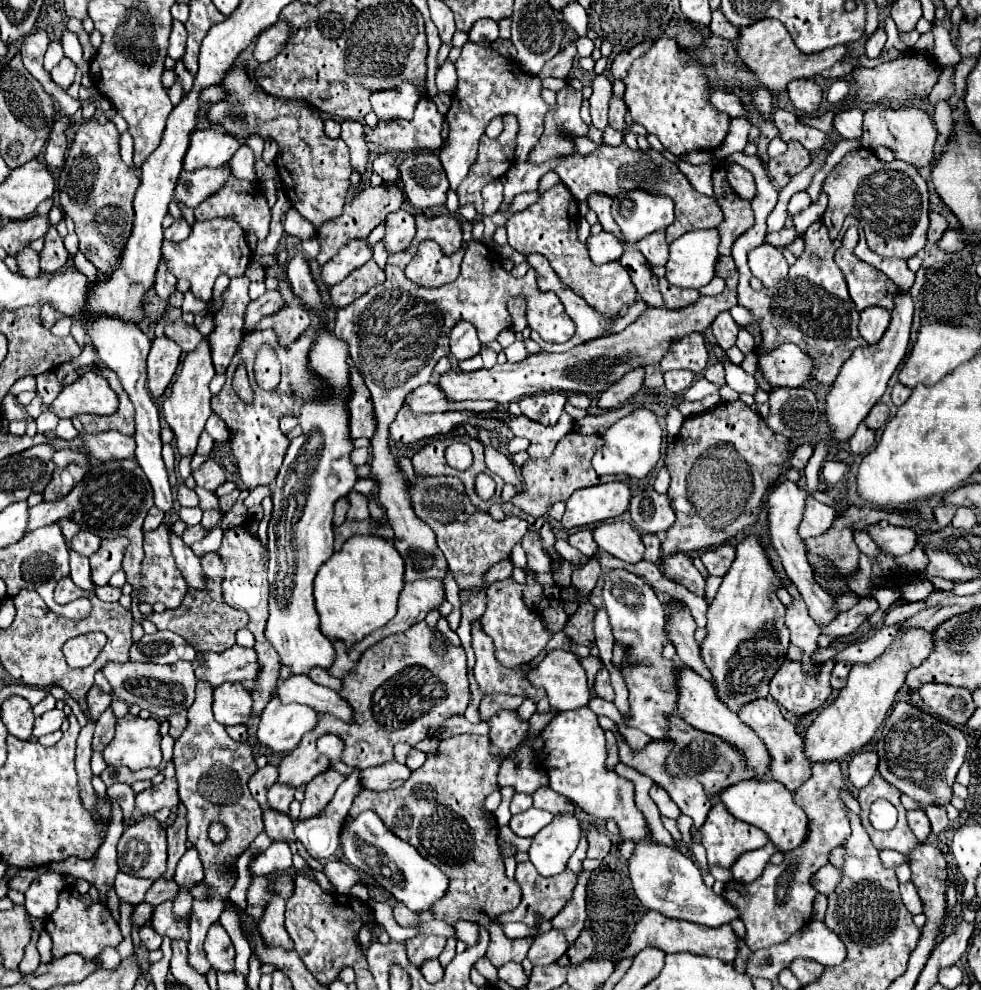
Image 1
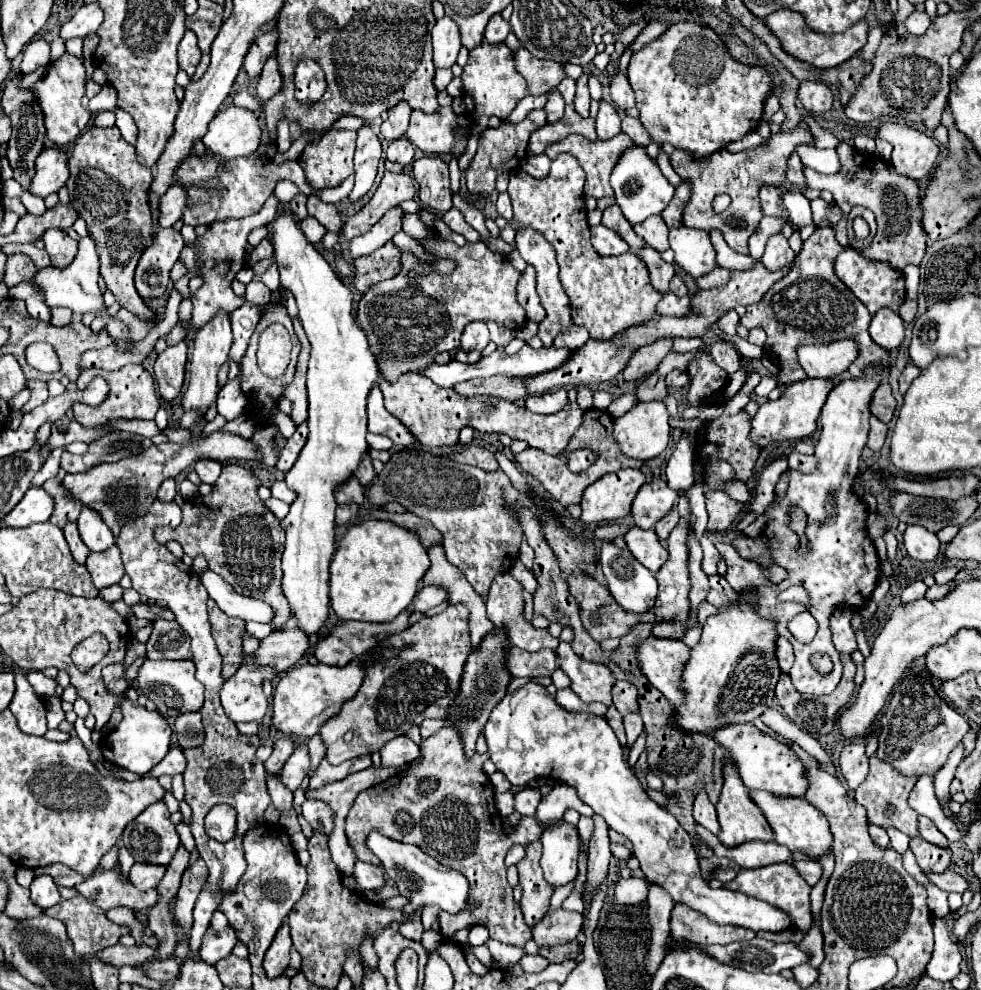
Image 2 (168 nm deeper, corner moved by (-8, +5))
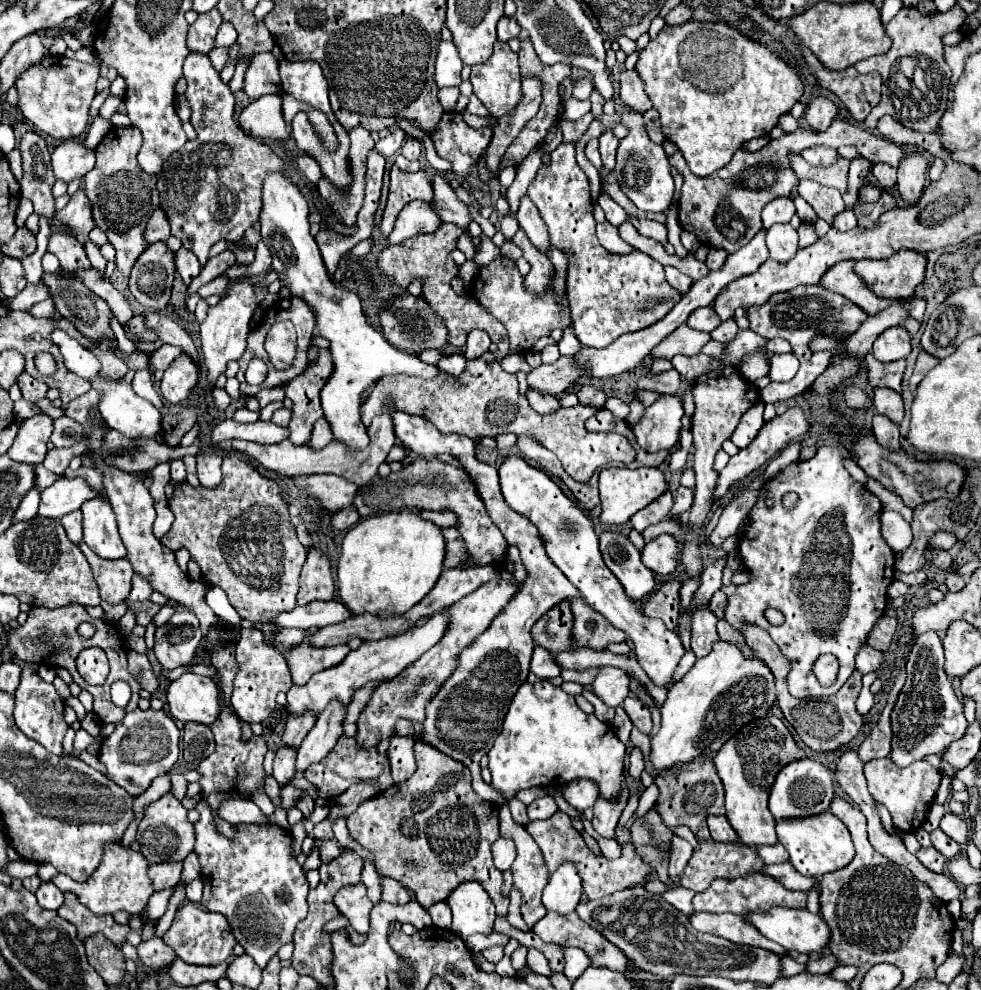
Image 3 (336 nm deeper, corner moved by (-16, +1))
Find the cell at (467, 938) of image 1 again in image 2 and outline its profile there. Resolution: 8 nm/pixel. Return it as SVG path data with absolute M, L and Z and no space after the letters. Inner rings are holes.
M492 938L486 942L486 946L488 946L490 954L494 956L494 960L500 964L500 968L504 968L504 970L506 970L508 966L516 964L516 962L524 956L524 950L522 950L522 948L508 946L508 944L502 944L502 942L492 940Z

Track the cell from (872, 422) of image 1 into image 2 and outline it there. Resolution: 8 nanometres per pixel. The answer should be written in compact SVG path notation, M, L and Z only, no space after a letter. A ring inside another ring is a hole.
M884 382L878 386L878 390L872 396L872 404L870 404L870 412L884 424L888 424L894 416L896 410L896 398L890 392L890 384Z

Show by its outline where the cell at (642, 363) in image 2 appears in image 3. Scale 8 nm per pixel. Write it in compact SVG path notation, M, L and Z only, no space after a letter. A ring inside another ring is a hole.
M682 324L664 342L660 342L652 350L652 356L666 358L666 360L672 360L672 356L676 356L676 354L692 356L692 354L698 354L708 340L710 340L708 332L700 332L700 330L690 328L688 324Z

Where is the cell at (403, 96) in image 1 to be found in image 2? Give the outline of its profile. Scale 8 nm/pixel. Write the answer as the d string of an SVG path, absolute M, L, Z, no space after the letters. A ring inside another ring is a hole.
M404 102L396 104L394 108L388 110L388 118L382 122L382 130L380 134L386 140L396 140L400 136L404 136L406 128L408 128L408 116L412 114L412 108Z

